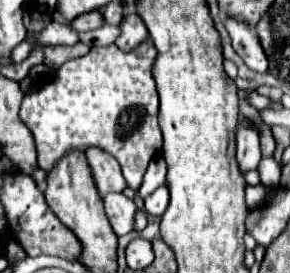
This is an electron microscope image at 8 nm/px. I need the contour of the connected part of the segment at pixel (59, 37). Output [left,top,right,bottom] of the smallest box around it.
[35,22,79,46]

